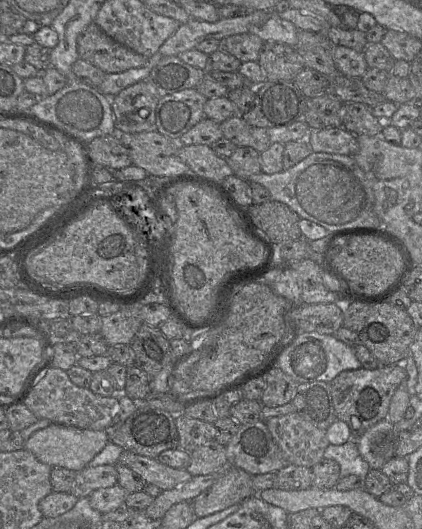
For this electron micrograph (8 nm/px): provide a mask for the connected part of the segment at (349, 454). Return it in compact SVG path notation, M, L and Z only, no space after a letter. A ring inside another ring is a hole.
M350 439L342 445L329 445L324 451L324 459L334 460L339 464L341 478L356 475L361 480L365 480L371 470L362 458L355 439Z

